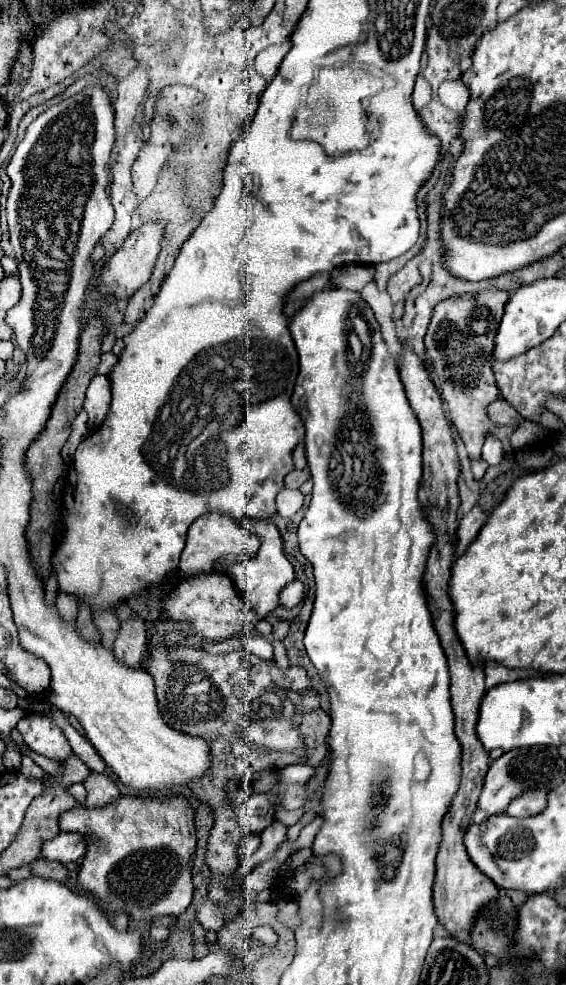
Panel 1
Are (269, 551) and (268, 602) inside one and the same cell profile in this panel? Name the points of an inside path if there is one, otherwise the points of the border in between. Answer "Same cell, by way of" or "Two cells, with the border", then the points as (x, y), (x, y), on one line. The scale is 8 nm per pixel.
Same cell, by way of (278, 581)

